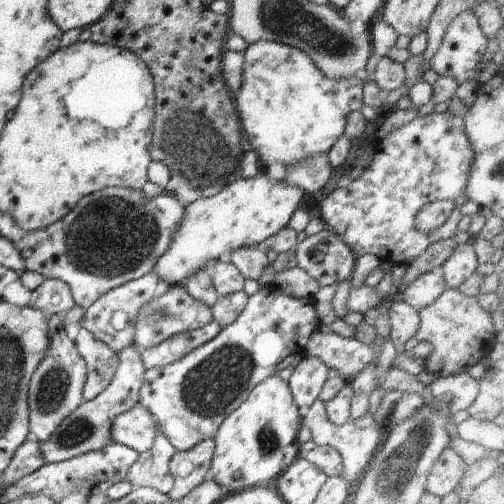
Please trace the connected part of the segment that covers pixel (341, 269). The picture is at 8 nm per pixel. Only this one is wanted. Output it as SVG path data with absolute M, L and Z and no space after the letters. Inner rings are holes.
M330 228L296 245L296 264L321 287L337 285L349 280L356 262L356 254Z

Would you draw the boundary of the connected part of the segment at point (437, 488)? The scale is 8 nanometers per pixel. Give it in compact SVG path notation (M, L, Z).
M450 446L446 447L430 467L427 478L427 492L442 498L457 488L460 478L466 472L467 464Z

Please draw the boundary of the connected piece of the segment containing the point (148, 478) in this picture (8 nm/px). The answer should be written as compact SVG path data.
M157 426L157 437L152 448L139 454L138 460L132 464L126 475L126 480L133 486L133 490L150 487L168 495L174 480L169 462L176 451Z

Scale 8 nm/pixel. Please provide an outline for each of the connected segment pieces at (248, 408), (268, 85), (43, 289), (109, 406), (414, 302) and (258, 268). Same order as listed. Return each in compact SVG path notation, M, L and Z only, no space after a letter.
M278 374L257 384L248 398L229 414L215 434L214 454L211 460L211 478L230 493L250 487L266 487L283 471L284 453L288 446L298 443L301 428L298 407L294 404L288 383Z
M274 41L255 42L243 53L243 83L234 96L234 103L241 128L246 130L252 149L258 154L261 168L267 169L271 164L287 167L315 155L327 154L338 138L345 134L349 114L362 108L363 79L360 76L327 77L303 50Z
M45 279L41 287L32 291L29 306L44 312L48 317L63 316L75 302L70 287L58 279Z
M136 345L129 346L116 354L119 358L119 365L107 389L94 400L84 401L60 423L60 426L45 443L39 443L40 450L44 452L43 458L46 458L46 463L59 463L92 451L105 449L114 442L111 432L113 420L139 404L139 390L146 371L139 348Z
M426 273L402 290L402 301L419 311L430 306L446 289L448 286L443 277Z
M242 247L233 253L223 254L219 260L223 263L232 263L244 279L253 281L257 281L271 264L266 253L254 247Z

